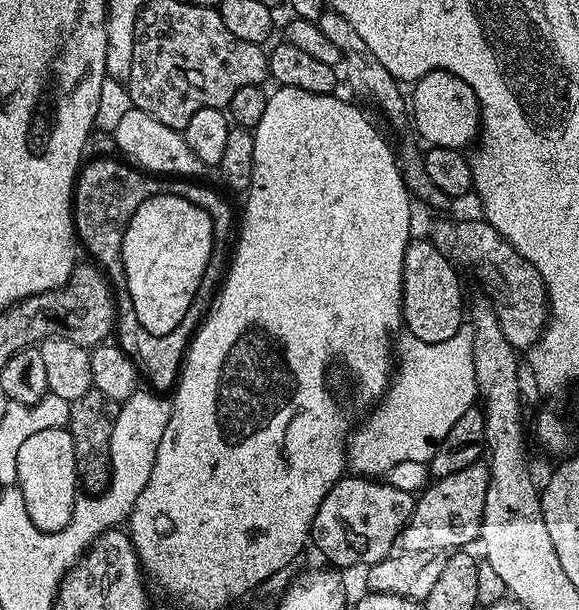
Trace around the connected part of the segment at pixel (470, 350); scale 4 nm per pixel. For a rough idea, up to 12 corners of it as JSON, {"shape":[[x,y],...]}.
{"shape":[[404,332],[346,462],[382,476],[431,463],[477,401],[474,336]]}

